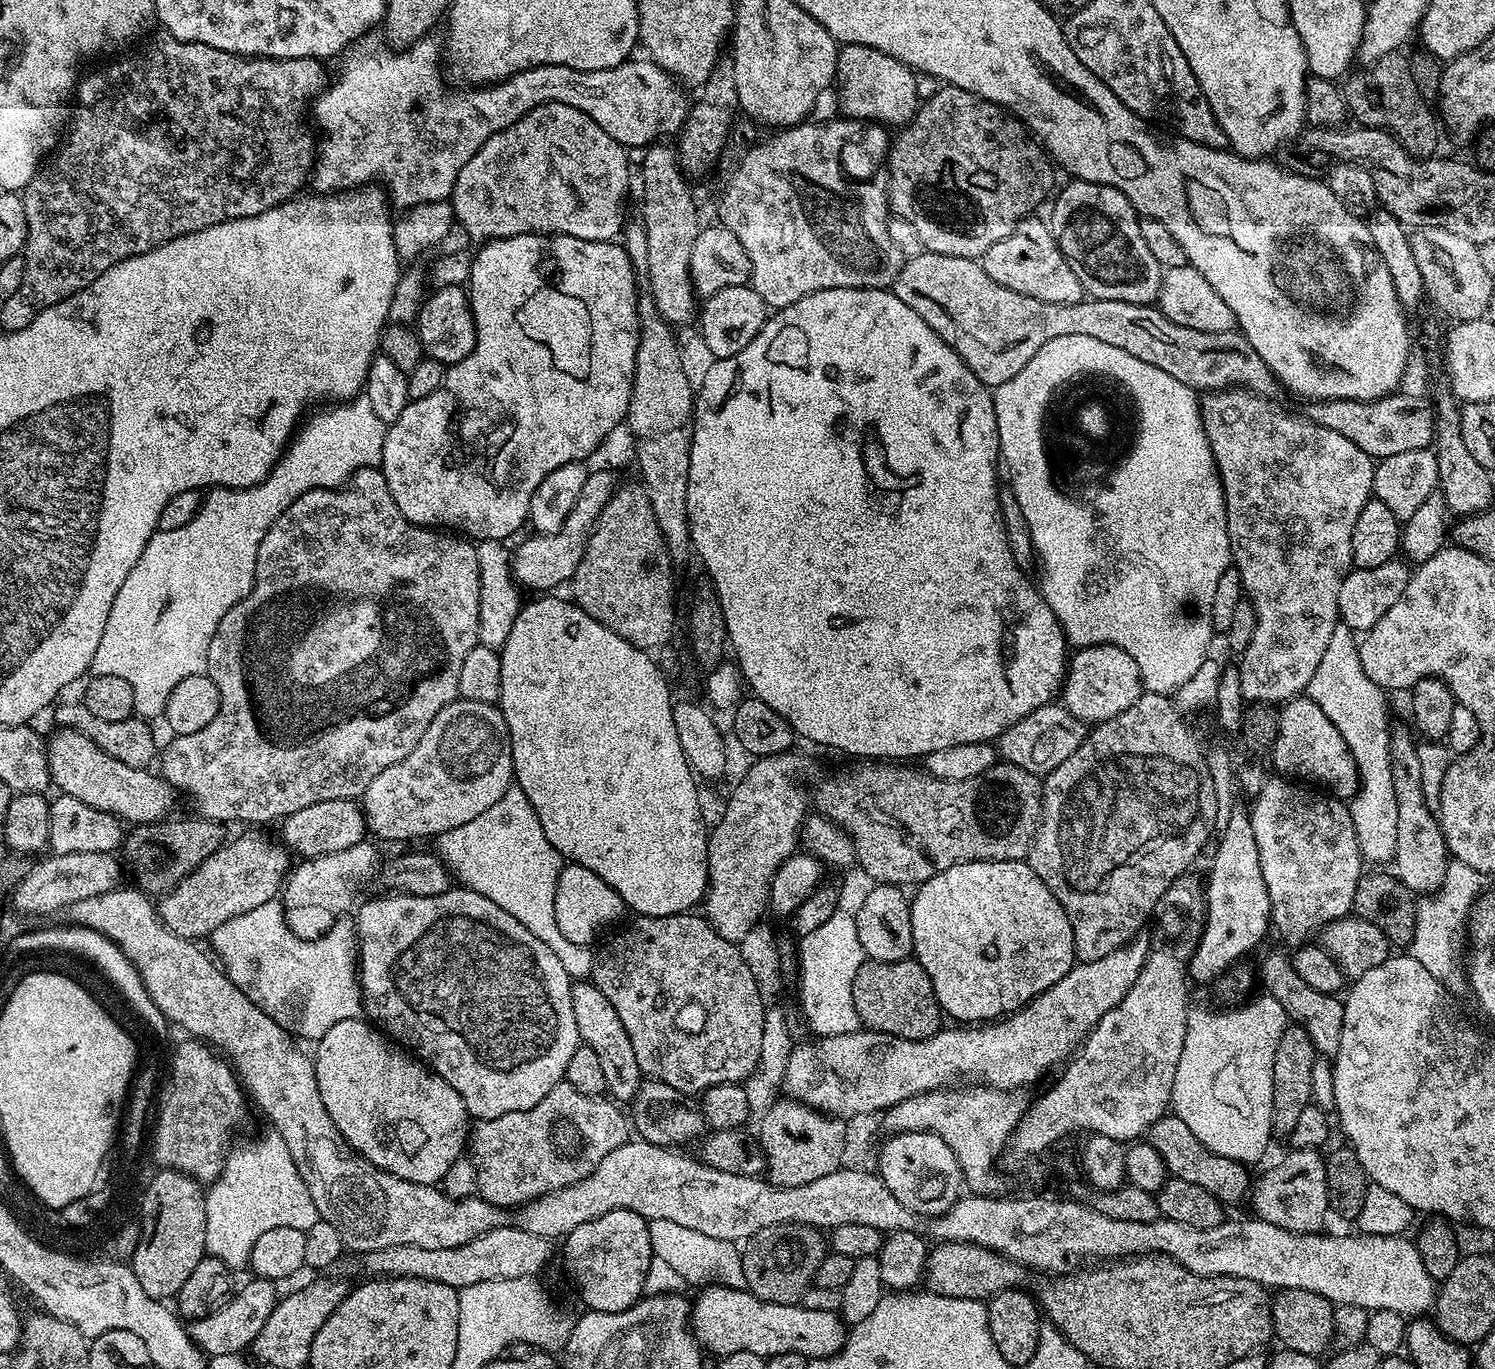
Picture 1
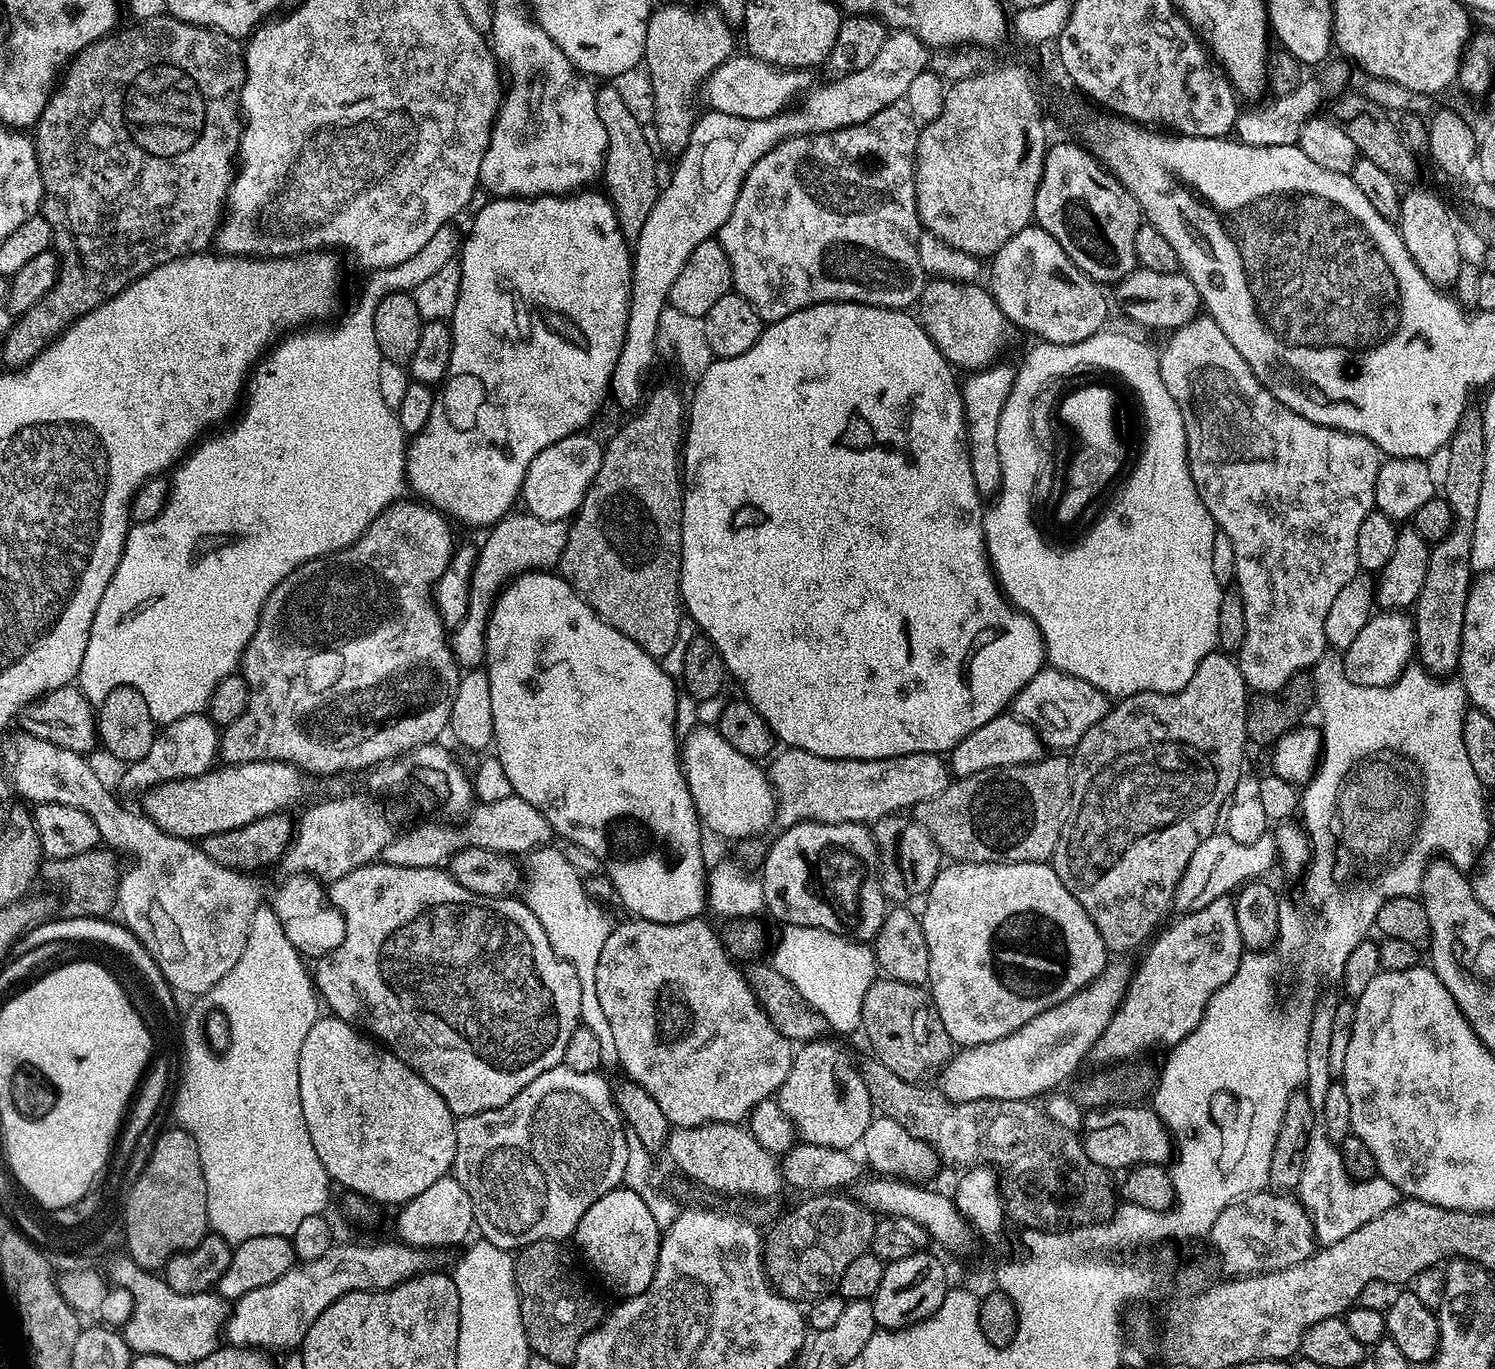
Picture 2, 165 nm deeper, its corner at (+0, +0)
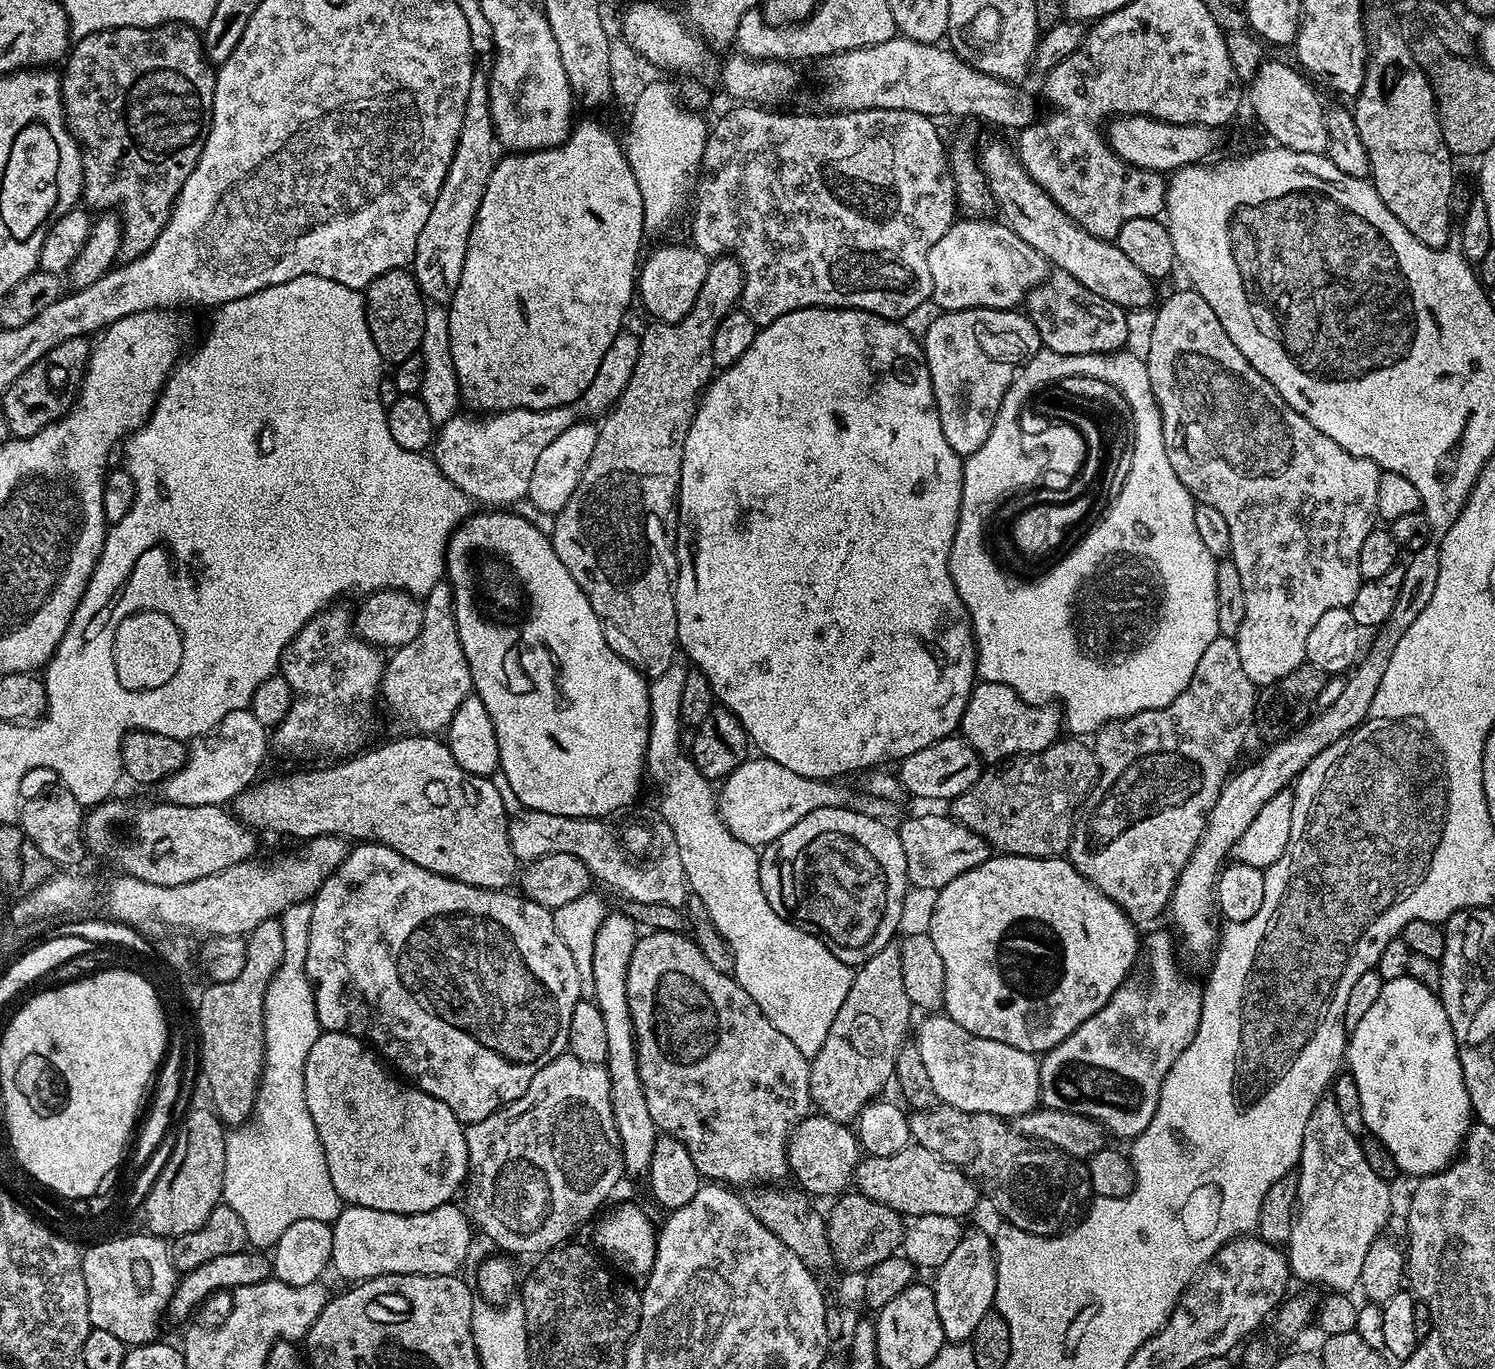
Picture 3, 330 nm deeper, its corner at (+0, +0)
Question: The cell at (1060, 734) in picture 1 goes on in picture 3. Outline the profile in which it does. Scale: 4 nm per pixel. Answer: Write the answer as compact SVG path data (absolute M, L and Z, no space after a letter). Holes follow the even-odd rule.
M953 734L930 746L922 746L922 750L914 750L914 754L899 761L898 768L900 786L907 795L909 792L920 800L951 802L958 799L966 790L970 790L974 782L978 782L982 761L963 735Z

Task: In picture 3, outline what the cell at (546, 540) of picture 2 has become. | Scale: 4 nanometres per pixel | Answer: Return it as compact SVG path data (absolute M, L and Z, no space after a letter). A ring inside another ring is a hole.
M444 582L435 584L430 594L423 597L422 607L422 626L414 642L406 642L387 657L378 692L382 700L384 696L384 704L392 711L397 726L404 728L400 730L408 734L440 734L454 718L454 710L458 710L458 706L462 706L462 702L473 691L472 679L466 654L462 650L462 642L458 638L452 609L452 589Z

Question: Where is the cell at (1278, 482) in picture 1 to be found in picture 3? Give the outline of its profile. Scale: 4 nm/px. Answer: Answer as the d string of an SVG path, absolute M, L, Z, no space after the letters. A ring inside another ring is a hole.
M1195 290L1187 291L1176 292L1173 296L1166 297L1164 305L1162 305L1162 300L1159 307L1155 309L1155 312L1157 312L1156 317L1152 320L1152 333L1148 336L1148 356L1146 355L1148 373L1150 374L1150 386L1152 387L1156 404L1162 414L1166 454L1170 458L1170 466L1174 466L1174 474L1178 474L1178 482L1182 482L1182 486L1186 486L1186 490L1191 494L1193 500L1206 506L1214 506L1214 510L1220 511L1230 526L1230 546L1232 547L1230 558L1234 562L1234 566L1238 566L1238 575L1242 577L1242 590L1246 593L1246 618L1242 618L1242 626L1234 637L1238 646L1238 658L1242 658L1242 670L1246 670L1246 678L1250 678L1253 684L1257 686L1267 686L1278 682L1282 678L1286 678L1286 674L1290 674L1290 670L1294 670L1300 664L1305 663L1306 638L1310 638L1310 630L1314 630L1314 625L1318 623L1318 618L1322 618L1322 614L1326 614L1326 610L1330 610L1331 608L1346 608L1354 602L1354 594L1358 594L1362 583L1358 574L1358 550L1361 548L1363 540L1366 539L1366 534L1370 534L1370 530L1377 527L1378 524L1378 517L1376 515L1376 507L1378 506L1378 478L1382 469L1366 458L1358 458L1354 454L1342 450L1342 446L1338 446L1338 442L1334 442L1334 438L1326 438L1326 434L1322 434L1322 430L1318 430L1318 426L1310 426L1310 422L1306 422L1306 418L1302 418L1302 414L1298 414L1298 410L1294 410L1286 403L1282 398L1282 394L1278 394L1278 390L1274 390L1274 386L1270 386L1270 382L1266 382L1266 378L1262 378L1262 374L1258 374L1258 370L1254 370L1254 366L1250 366L1250 362L1246 362L1246 358L1242 358L1242 350L1238 350L1238 346L1234 346L1234 342L1230 342L1230 334L1226 334L1226 330L1222 330L1222 322L1218 322L1218 314L1214 314L1214 310L1210 310L1210 305L1206 302L1206 298L1202 298L1202 294L1198 294Z

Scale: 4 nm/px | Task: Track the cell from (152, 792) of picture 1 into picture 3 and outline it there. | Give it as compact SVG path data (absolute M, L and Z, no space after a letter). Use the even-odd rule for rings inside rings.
M404 734L401 737L381 748L369 747L337 763L340 764L337 768L316 768L313 772L292 772L289 776L261 779L236 797L235 815L240 823L253 830L269 828L272 832L285 832L288 836L297 836L300 842L313 840L315 836L343 836L352 842L390 846L390 850L398 850L402 858L410 858L410 862L434 874L479 888L511 889L518 876L518 861L514 850L510 850L510 814L503 808L498 790L494 790L494 782L487 776L475 776L462 770L462 766L454 762L447 743L435 735Z

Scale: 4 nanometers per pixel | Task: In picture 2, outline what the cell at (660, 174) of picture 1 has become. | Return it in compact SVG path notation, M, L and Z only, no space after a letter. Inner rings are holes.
M668 4L665 8L657 7L648 17L646 26L646 46L644 47L643 67L648 67L648 76L652 79L652 108L656 113L652 120L656 123L654 140L661 149L679 154L684 151L686 142L690 142L692 127L696 124L697 109L692 109L692 95L707 80L708 75L722 62L726 62L737 51L736 40L732 37L733 25L729 24L715 6L708 8L687 8L684 4Z

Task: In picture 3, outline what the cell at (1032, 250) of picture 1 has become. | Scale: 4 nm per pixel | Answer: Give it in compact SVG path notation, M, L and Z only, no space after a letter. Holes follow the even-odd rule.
M1056 270L1037 288L1028 291L1026 315L1034 322L1040 343L1058 354L1102 354L1119 352L1128 340L1128 316L1125 309L1098 294L1090 294L1078 278Z

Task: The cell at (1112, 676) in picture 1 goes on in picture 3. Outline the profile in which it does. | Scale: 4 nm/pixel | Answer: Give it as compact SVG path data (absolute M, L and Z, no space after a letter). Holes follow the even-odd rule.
M985 680L973 687L959 731L981 761L999 762L1009 756L1041 752L1056 743L1062 736L1062 712L1052 704L1027 704L1010 686Z

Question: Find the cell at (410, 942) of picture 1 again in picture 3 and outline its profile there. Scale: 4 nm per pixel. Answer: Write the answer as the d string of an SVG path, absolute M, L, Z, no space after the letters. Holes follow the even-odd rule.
M360 842L332 871L330 878L322 882L310 903L313 914L310 915L305 974L312 984L314 1006L317 1007L321 1029L359 1036L389 1065L397 1064L405 1072L403 1075L414 1082L417 1088L446 1102L461 1124L467 1126L478 1122L494 1114L501 1106L522 1098L522 1094L526 1094L526 1086L530 1086L530 1078L534 1078L534 1074L538 1074L538 1070L542 1070L542 1066L554 1058L565 1055L570 1034L570 1014L574 1014L574 1006L582 998L580 975L578 966L574 966L574 957L570 950L566 950L566 942L558 938L552 912L538 906L538 902L512 890L479 888L442 874L434 874L410 862L410 858L402 858L402 854L398 854L398 850L390 850L390 846Z

